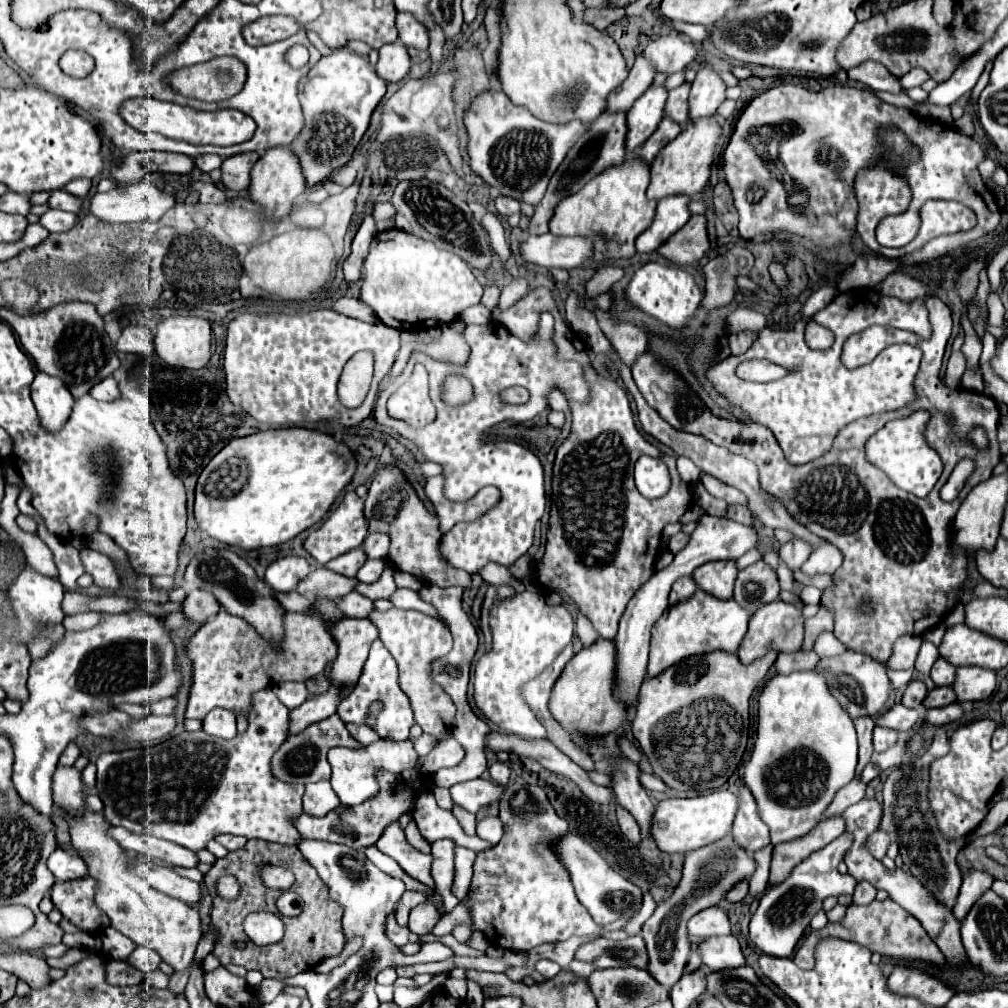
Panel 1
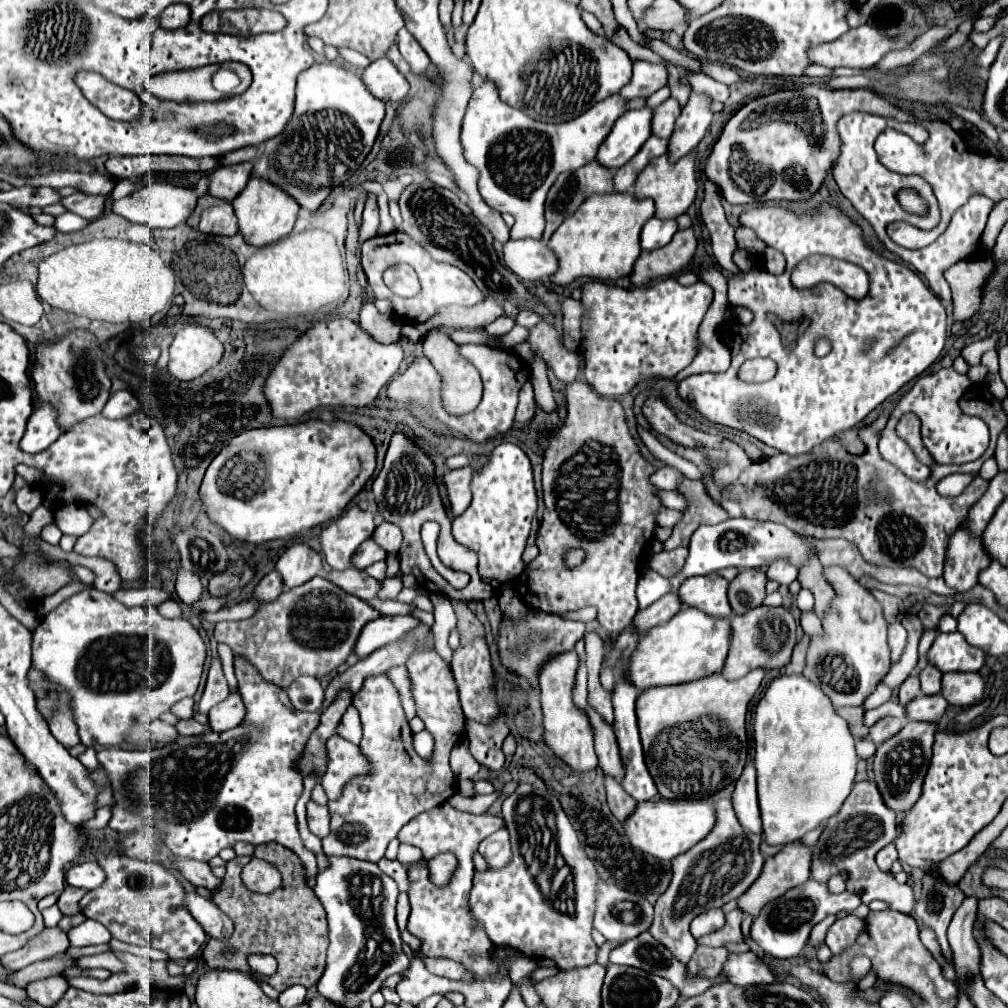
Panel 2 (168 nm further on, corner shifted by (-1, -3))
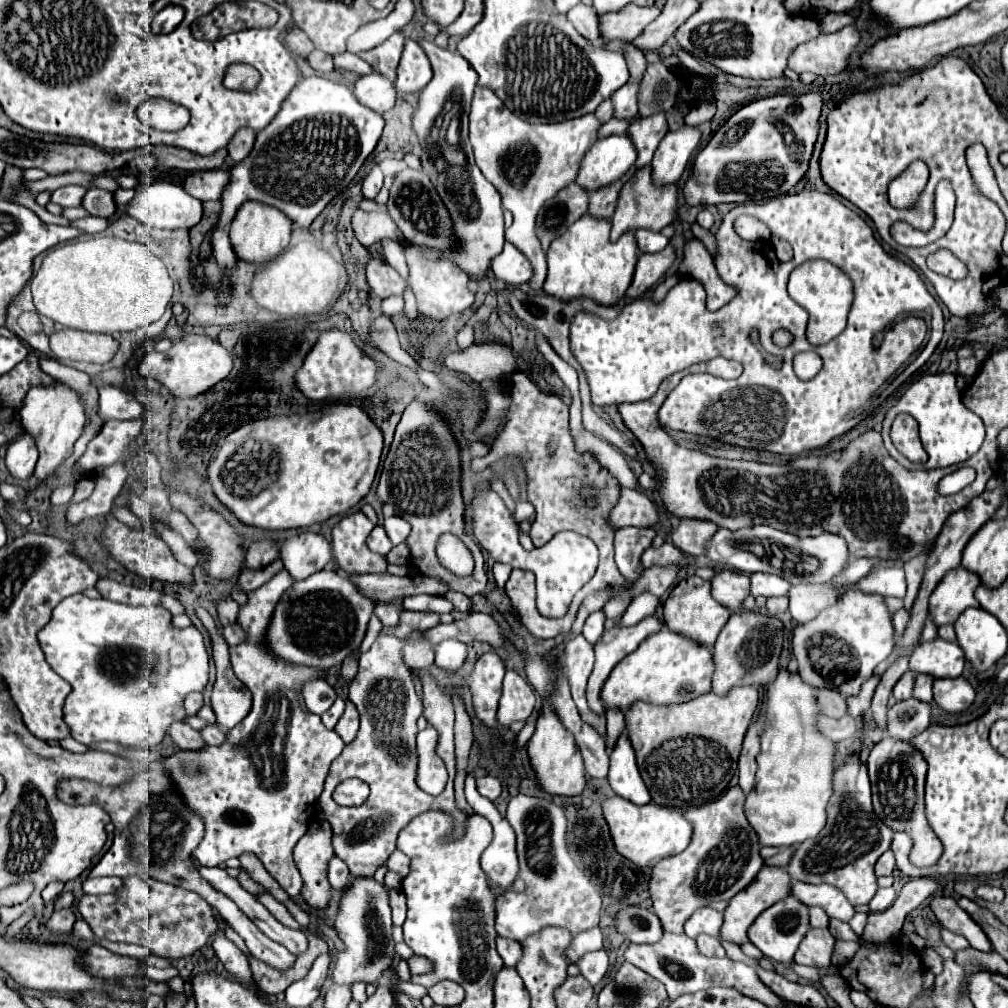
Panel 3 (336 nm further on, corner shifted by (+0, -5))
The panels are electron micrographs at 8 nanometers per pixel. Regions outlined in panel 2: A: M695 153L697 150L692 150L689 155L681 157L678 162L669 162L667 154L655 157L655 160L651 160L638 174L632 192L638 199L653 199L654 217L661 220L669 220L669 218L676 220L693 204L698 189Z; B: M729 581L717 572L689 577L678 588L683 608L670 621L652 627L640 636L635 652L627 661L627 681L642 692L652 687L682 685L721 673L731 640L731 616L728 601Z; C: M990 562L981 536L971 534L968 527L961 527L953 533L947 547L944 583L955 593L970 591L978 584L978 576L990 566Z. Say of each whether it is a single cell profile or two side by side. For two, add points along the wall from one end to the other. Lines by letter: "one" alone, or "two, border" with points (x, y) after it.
A: one
B: two, border (683, 606), (693, 606), (712, 616), (730, 618)
C: one

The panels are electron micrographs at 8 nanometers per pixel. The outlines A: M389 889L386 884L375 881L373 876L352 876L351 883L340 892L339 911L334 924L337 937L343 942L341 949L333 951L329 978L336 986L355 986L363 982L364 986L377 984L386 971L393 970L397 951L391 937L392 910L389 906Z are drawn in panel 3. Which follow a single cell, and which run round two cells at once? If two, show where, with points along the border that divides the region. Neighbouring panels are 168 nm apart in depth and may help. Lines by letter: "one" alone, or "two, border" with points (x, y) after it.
A: one

